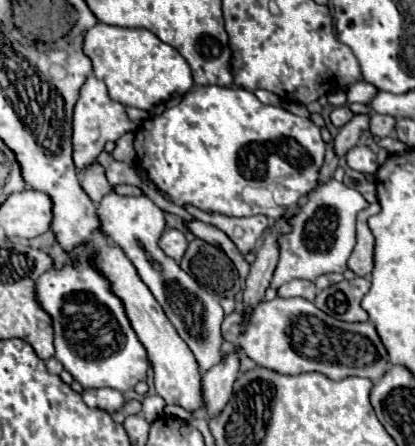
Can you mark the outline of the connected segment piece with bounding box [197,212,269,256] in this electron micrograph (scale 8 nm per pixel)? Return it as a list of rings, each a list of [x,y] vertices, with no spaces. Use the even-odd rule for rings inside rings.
[[[217,212],[213,214],[199,214],[199,220],[223,230],[231,242],[237,246],[237,250],[245,256],[249,252],[255,252],[257,242],[261,240],[263,232],[269,226],[269,218],[267,216],[249,216],[249,218],[233,218],[233,216],[221,216]]]

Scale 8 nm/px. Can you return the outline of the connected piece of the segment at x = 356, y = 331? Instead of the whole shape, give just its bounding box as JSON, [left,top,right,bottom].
[221,298,389,382]

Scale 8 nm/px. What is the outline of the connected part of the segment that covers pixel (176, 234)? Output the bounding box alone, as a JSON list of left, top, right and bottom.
[159,228,187,262]

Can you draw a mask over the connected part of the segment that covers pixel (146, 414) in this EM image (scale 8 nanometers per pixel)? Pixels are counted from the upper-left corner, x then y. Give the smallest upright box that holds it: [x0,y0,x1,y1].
[141,396,165,422]

